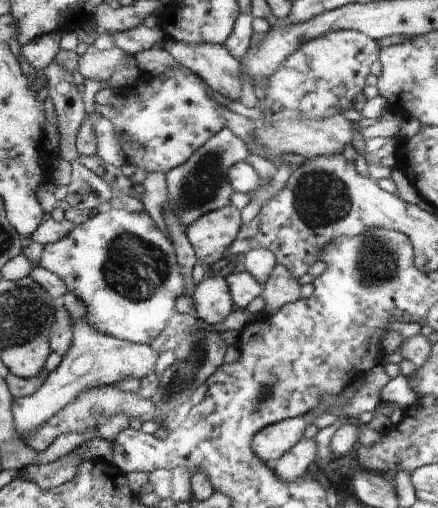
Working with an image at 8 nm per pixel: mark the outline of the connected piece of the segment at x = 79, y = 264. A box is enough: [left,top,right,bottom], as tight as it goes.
[39,208,186,345]

